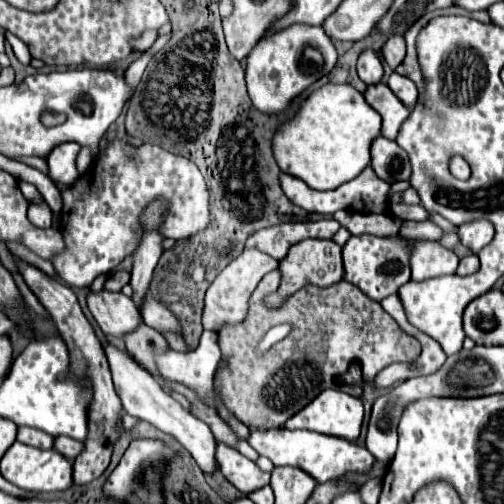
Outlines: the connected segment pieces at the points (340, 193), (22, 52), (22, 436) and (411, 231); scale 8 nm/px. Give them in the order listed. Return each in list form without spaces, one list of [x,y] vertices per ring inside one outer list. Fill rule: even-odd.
[[[371,167],[363,169],[363,173],[359,173],[359,177],[339,185],[337,189],[331,189],[331,191],[315,191],[311,187],[307,187],[301,179],[293,177],[293,175],[287,175],[287,173],[281,173],[279,175],[279,185],[283,189],[283,193],[287,195],[287,199],[309,211],[309,213],[319,213],[319,215],[333,215],[335,211],[339,209],[347,209],[347,211],[355,211],[355,213],[389,213],[389,183],[381,181],[375,171]]]
[[[7,35],[7,41],[11,43],[15,57],[17,57],[17,59],[19,59],[23,65],[29,65],[29,61],[31,61],[31,55],[29,55],[29,49],[27,49],[27,45],[25,45],[25,43],[17,43],[17,37],[13,37],[13,35]]]
[[[19,427],[17,441],[37,447],[37,449],[53,449],[53,437],[49,433],[33,429],[33,427]]]
[[[404,221],[399,234],[407,239],[422,239],[439,241],[443,235],[442,229],[432,221]]]

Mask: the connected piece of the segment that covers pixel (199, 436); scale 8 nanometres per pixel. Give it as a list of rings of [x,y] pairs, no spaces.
[[[105,343],[105,353],[111,365],[111,373],[113,373],[113,383],[115,383],[115,391],[123,403],[123,409],[143,421],[149,421],[151,425],[155,425],[157,429],[161,429],[163,433],[173,435],[197,461],[197,465],[201,467],[201,471],[205,475],[211,475],[215,471],[219,471],[219,465],[215,461],[215,437],[209,429],[207,423],[199,421],[197,417],[193,417],[187,409],[183,409],[183,405],[179,405],[179,401],[175,401],[171,395],[167,395],[157,383],[155,379],[143,371],[135,361],[131,361],[123,351],[119,351],[117,347],[113,347],[111,343]]]

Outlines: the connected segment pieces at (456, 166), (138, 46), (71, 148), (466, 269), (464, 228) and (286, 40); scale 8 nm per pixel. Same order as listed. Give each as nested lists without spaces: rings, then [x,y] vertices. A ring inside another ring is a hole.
[[[453,157],[449,169],[457,179],[467,179],[469,177],[469,165],[461,157]]]
[[[157,29],[155,31],[147,31],[147,33],[143,33],[143,35],[139,35],[139,37],[135,37],[135,41],[131,43],[131,47],[133,47],[133,51],[139,51],[139,53],[145,53],[153,43],[155,43],[155,39],[157,39]]]
[[[63,143],[51,151],[51,161],[47,157],[47,165],[49,165],[49,177],[53,181],[71,185],[79,177],[77,167],[75,167],[75,157],[77,157],[79,149],[81,147],[75,143]]]
[[[469,255],[469,257],[463,257],[459,261],[459,267],[457,267],[457,275],[471,275],[479,269],[479,257],[477,255]]]
[[[475,219],[471,223],[463,223],[457,227],[459,241],[469,247],[473,253],[479,253],[493,239],[493,225],[485,219]]]
[[[295,23],[283,31],[275,31],[257,41],[255,49],[247,55],[245,81],[253,105],[263,113],[279,113],[287,109],[289,101],[305,91],[319,77],[327,75],[337,63],[337,49],[327,37],[323,27]]]

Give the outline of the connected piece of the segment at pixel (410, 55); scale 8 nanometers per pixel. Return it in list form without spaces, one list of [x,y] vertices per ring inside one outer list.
[[[425,13],[423,17],[419,17],[419,21],[415,21],[415,25],[411,25],[411,29],[407,29],[407,35],[405,35],[405,41],[407,41],[407,55],[403,59],[403,63],[395,69],[397,73],[409,77],[417,87],[419,87],[419,93],[423,93],[423,79],[421,79],[421,71],[419,71],[419,63],[417,63],[417,51],[415,51],[415,37],[417,33],[423,29],[423,25],[427,25],[429,19],[437,17],[439,13]]]

